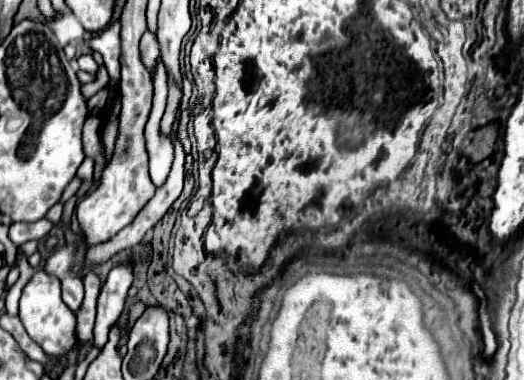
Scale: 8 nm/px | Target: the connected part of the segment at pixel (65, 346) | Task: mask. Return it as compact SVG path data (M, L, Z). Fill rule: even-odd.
M36 271L36 275L30 279L30 283L24 287L22 297L20 297L20 321L28 335L44 349L48 355L62 355L70 351L74 343L74 323L76 317L64 301L60 299L60 283L56 277L48 275L46 271Z

